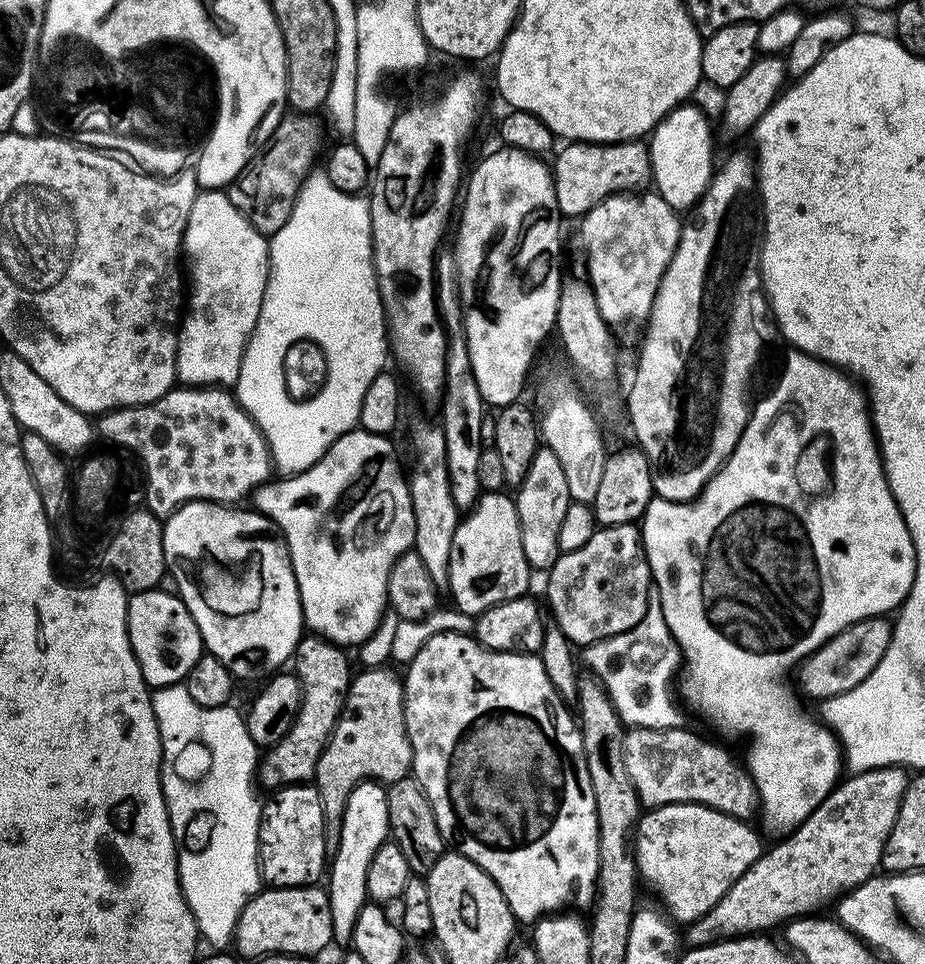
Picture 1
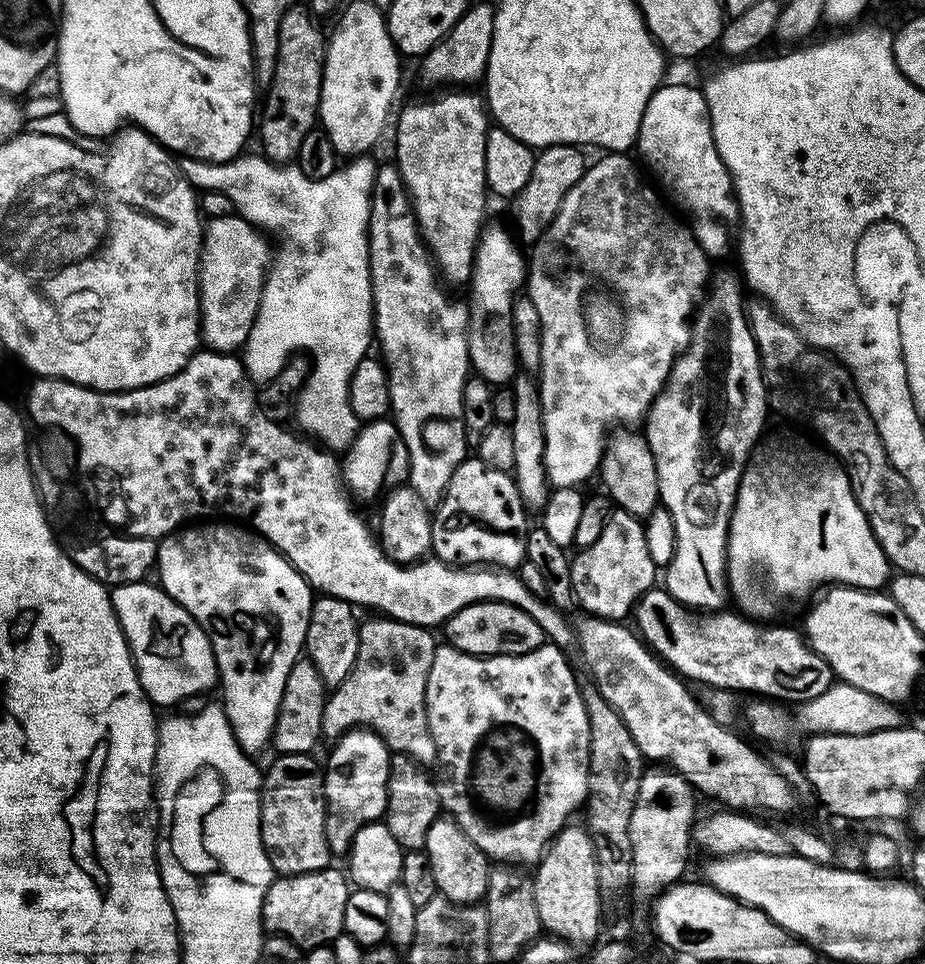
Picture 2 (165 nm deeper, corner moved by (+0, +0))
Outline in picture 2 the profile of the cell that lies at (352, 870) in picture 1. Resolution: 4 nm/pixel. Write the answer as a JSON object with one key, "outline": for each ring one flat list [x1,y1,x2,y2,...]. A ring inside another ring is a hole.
{"outline":[[353,730,344,733,335,741,332,753,326,760,324,772,324,805,326,806,326,842,333,854,347,853,352,844,354,834,362,830,362,826,379,821,386,810,386,798,388,797,388,761,390,749,384,743,383,738,375,732,367,730]]}

